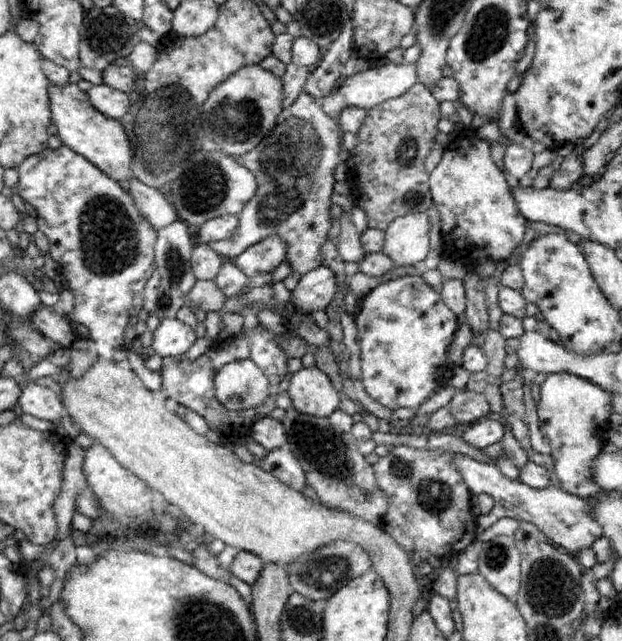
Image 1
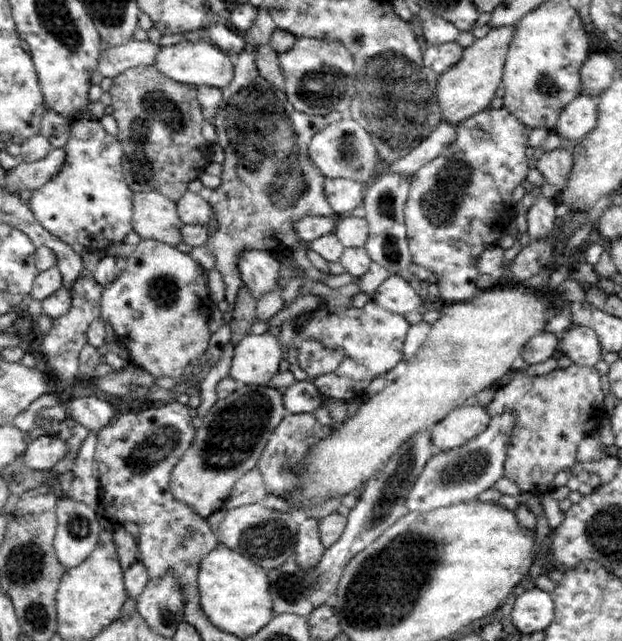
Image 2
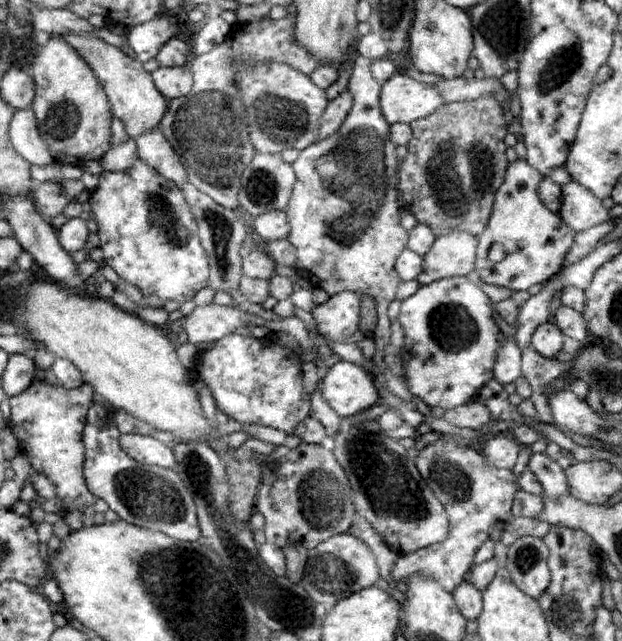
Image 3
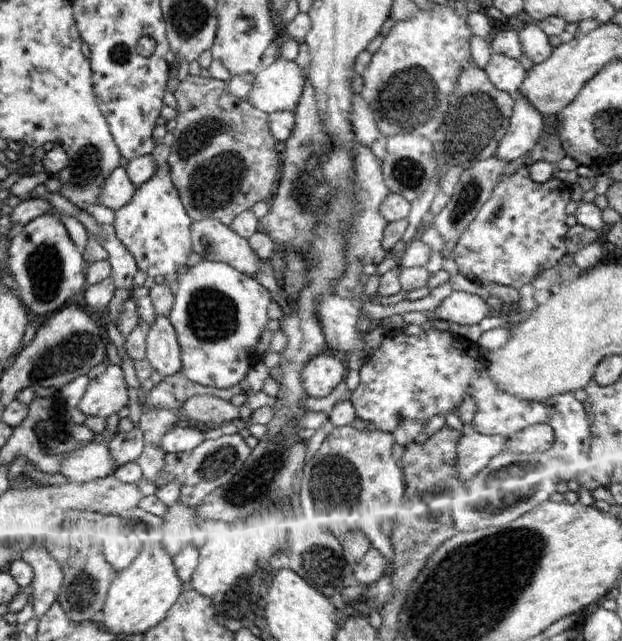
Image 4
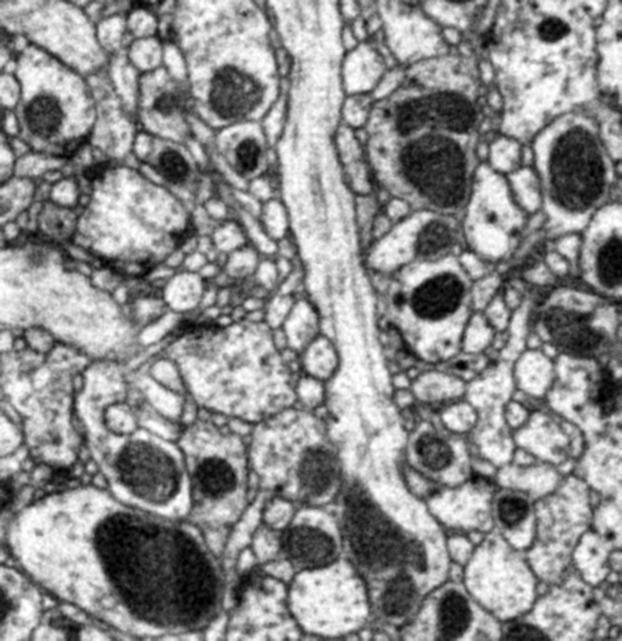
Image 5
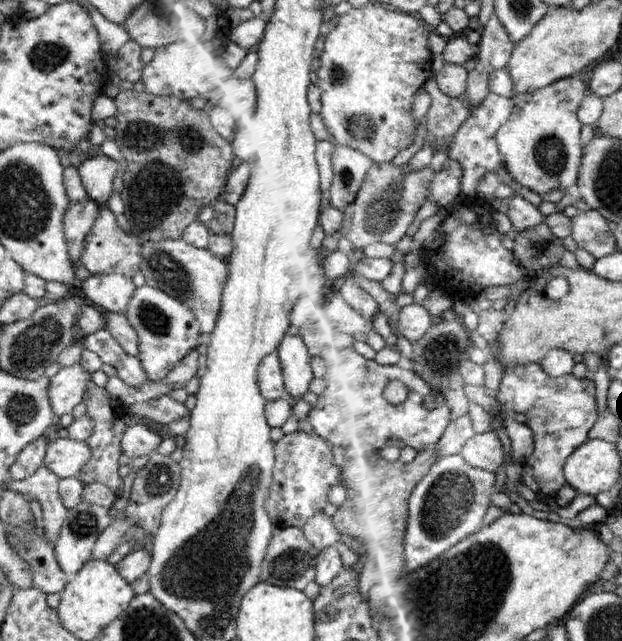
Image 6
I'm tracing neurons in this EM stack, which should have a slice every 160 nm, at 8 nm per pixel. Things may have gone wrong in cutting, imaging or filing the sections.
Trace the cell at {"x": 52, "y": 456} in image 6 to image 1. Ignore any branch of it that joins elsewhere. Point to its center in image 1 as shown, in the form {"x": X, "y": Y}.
{"x": 613, "y": 473}

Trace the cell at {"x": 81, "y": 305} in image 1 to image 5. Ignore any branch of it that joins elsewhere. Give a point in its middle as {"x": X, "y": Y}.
{"x": 131, "y": 223}

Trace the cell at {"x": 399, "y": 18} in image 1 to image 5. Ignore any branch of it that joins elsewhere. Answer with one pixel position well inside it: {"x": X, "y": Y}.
{"x": 411, "y": 35}

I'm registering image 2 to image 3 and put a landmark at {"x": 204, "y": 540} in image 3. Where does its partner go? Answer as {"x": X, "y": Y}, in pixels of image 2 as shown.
{"x": 402, "y": 509}

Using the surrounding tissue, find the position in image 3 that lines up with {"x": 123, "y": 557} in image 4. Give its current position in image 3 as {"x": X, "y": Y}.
{"x": 529, "y": 578}

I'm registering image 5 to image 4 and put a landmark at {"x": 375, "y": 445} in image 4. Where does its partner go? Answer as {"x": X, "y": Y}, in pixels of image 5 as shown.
{"x": 270, "y": 428}

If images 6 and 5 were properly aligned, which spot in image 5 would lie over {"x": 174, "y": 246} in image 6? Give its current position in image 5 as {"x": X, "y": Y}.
{"x": 419, "y": 222}

